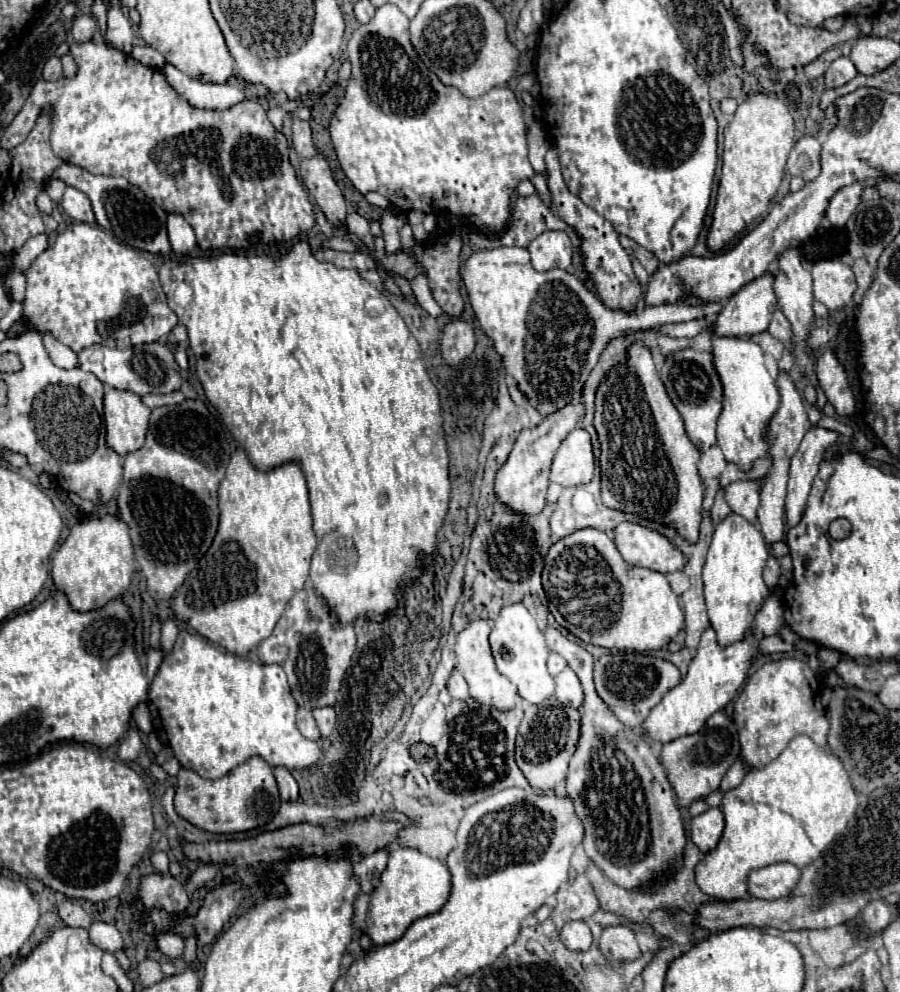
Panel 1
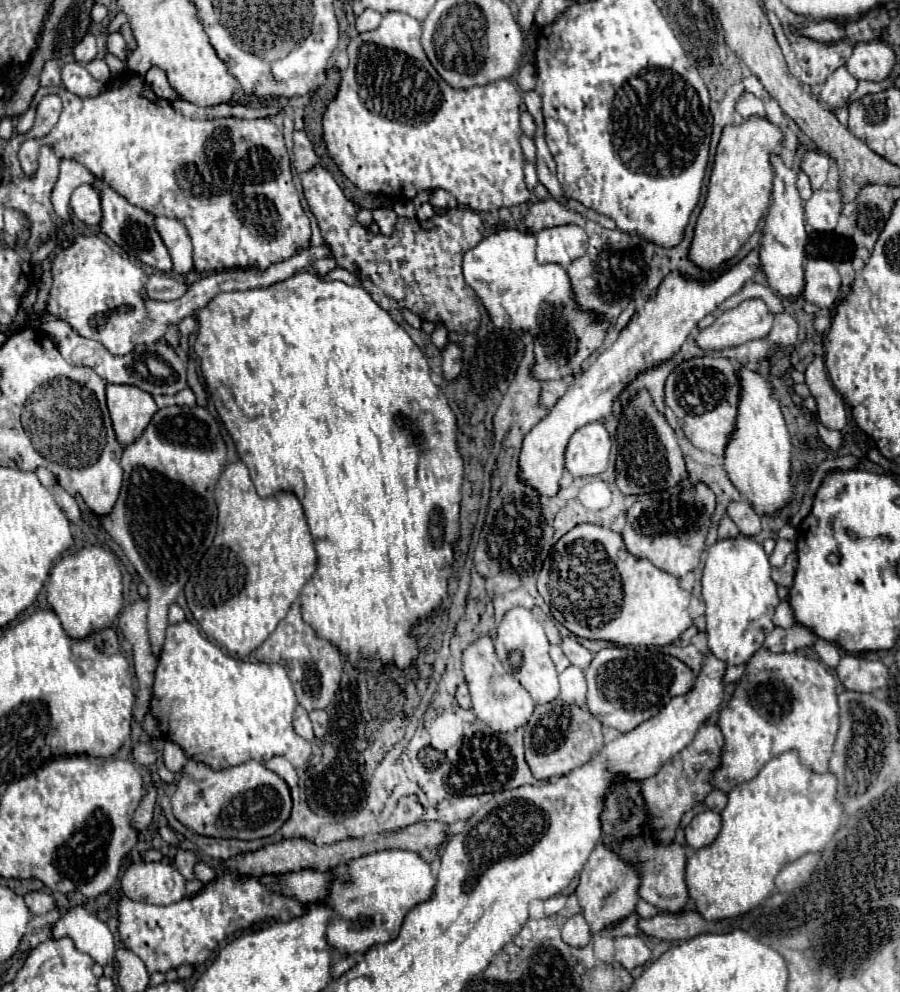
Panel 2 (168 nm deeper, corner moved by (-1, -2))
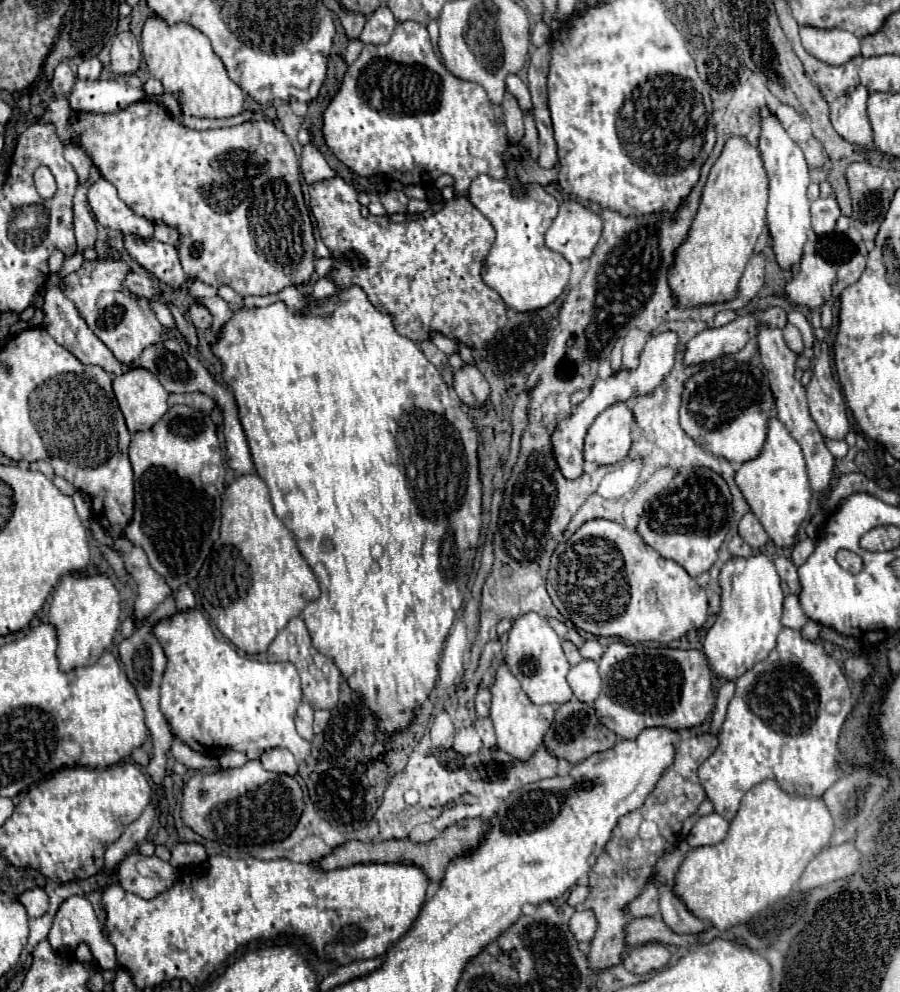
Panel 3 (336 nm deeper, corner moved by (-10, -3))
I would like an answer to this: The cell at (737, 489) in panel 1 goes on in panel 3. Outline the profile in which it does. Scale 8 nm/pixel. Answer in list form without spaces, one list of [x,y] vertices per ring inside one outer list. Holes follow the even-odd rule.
[[[746,513],[740,523],[738,523],[738,535],[752,547],[752,549],[758,549],[762,545],[766,545],[768,541],[768,535],[764,531],[764,527],[760,525],[760,521],[756,519],[754,513]]]

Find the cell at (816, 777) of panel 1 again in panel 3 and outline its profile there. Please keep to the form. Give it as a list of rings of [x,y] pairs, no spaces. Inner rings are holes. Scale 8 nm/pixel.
[[[764,781],[744,795],[724,841],[712,847],[696,847],[686,853],[676,871],[672,891],[684,899],[684,905],[692,911],[692,915],[712,923],[720,931],[746,923],[752,915],[784,899],[792,891],[808,861],[828,845],[832,825],[832,815],[820,797],[792,797],[786,795],[776,781]]]

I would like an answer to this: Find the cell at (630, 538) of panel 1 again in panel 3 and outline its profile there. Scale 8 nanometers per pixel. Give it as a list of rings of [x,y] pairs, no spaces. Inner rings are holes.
[[[706,467],[684,469],[674,479],[678,479],[678,485],[670,483],[644,505],[638,533],[662,557],[680,563],[692,577],[698,577],[718,559],[718,549],[730,529],[734,513],[732,495],[726,481]]]

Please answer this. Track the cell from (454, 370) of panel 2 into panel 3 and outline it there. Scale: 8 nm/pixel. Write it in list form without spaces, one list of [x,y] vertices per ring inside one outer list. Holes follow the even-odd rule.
[[[474,365],[454,371],[454,391],[468,407],[482,407],[488,401],[488,381]]]

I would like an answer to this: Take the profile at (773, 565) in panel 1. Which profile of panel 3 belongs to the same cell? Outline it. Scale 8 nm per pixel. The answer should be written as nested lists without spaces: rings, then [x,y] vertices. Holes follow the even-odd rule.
[[[804,539],[804,541],[798,541],[792,549],[792,561],[794,565],[802,565],[814,551],[814,545],[816,545],[816,539]]]

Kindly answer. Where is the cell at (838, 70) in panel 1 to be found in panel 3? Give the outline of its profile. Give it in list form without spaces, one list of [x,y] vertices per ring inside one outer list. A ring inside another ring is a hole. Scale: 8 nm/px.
[[[856,87],[852,93],[838,97],[830,105],[830,121],[836,133],[844,137],[848,143],[872,151],[876,147],[872,141],[872,127],[866,115],[866,101],[868,101],[868,89]]]

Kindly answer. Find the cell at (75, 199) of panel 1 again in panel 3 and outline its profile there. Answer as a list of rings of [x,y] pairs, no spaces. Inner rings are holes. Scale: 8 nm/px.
[[[100,177],[88,191],[88,203],[96,221],[104,227],[118,229],[126,235],[136,235],[140,239],[150,239],[154,235],[154,223],[148,219],[140,219],[130,211],[126,203],[120,201],[114,185]]]

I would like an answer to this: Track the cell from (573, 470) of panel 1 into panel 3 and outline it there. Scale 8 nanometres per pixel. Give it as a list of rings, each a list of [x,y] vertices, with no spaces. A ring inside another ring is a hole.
[[[614,403],[604,409],[586,433],[584,459],[600,465],[622,461],[630,451],[630,429],[634,415],[626,403]]]

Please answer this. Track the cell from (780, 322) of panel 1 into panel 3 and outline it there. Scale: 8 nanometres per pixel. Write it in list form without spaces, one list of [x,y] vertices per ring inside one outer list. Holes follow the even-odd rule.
[[[790,323],[784,327],[784,341],[786,341],[786,345],[788,345],[792,351],[796,351],[796,353],[802,353],[802,351],[804,351],[802,335],[800,335],[800,331],[798,331],[794,325],[790,325]]]

